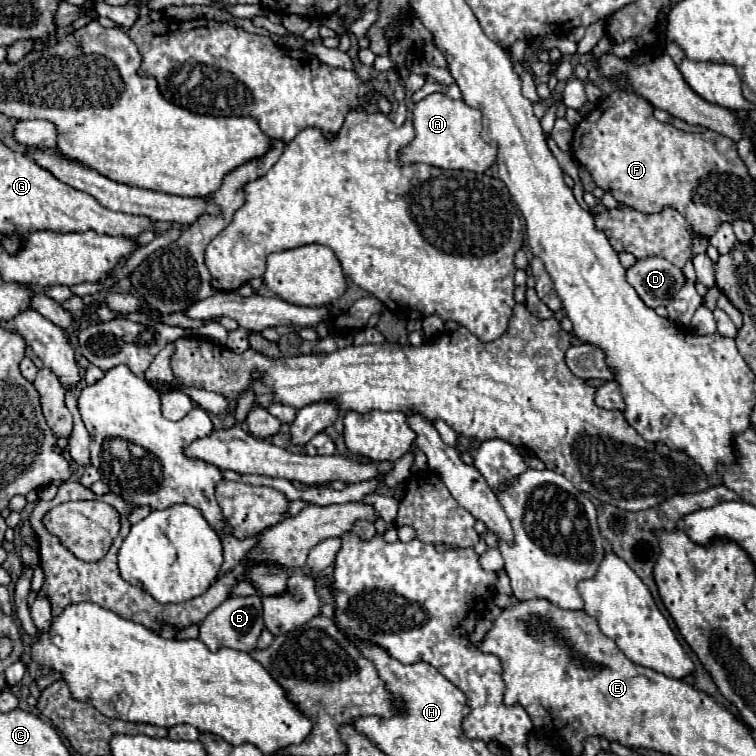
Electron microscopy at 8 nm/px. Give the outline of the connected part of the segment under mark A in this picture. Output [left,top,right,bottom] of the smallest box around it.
[399,93,495,173]

